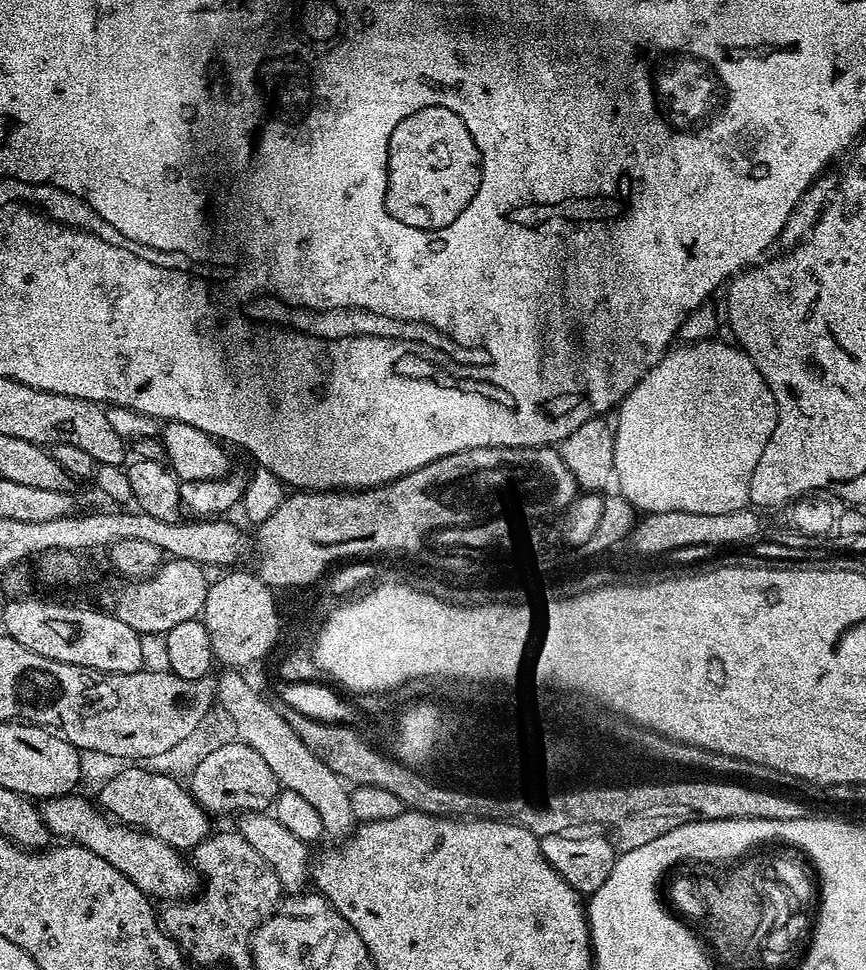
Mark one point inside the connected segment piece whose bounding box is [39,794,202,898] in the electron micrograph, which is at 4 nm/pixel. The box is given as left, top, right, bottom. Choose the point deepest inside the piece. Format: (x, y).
(156, 868)

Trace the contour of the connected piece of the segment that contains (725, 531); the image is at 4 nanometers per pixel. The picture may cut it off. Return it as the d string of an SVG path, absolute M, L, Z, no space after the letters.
M747 508L730 514L690 514L689 511L649 513L639 519L630 538L631 544L642 554L669 554L680 547L708 545L719 548L724 544L738 544L754 539L762 530L757 511Z

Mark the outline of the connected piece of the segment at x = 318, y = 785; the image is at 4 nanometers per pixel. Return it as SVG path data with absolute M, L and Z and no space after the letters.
M224 670L221 673L216 681L215 699L220 706L226 708L230 717L234 718L239 739L258 750L258 754L262 754L266 766L274 770L274 778L279 782L281 789L306 798L306 802L310 802L310 806L318 810L318 818L322 818L322 826L329 837L347 837L357 823L357 818L350 808L349 785L298 738L298 734L291 728L281 711L276 712L270 701L260 697L258 689L248 685L248 680L244 677L247 675L243 671Z

